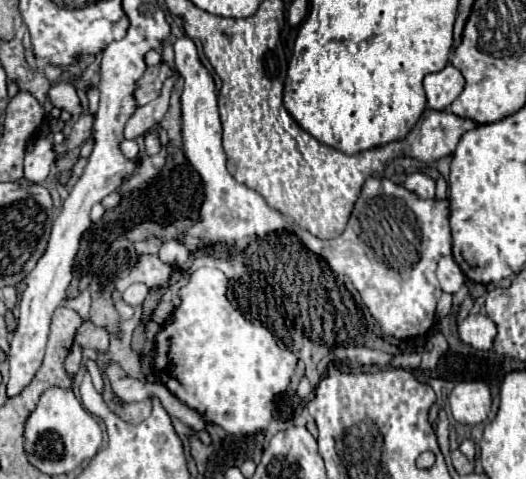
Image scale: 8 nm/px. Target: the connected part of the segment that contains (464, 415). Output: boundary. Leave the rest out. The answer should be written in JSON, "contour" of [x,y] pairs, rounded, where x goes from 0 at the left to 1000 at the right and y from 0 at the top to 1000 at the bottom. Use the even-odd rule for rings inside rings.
{"contour":[[[913,793],[871,797],[856,818],[852,835],[856,835],[856,856],[863,877],[890,889],[920,881],[928,873],[932,843],[935,843],[932,810]]]}

